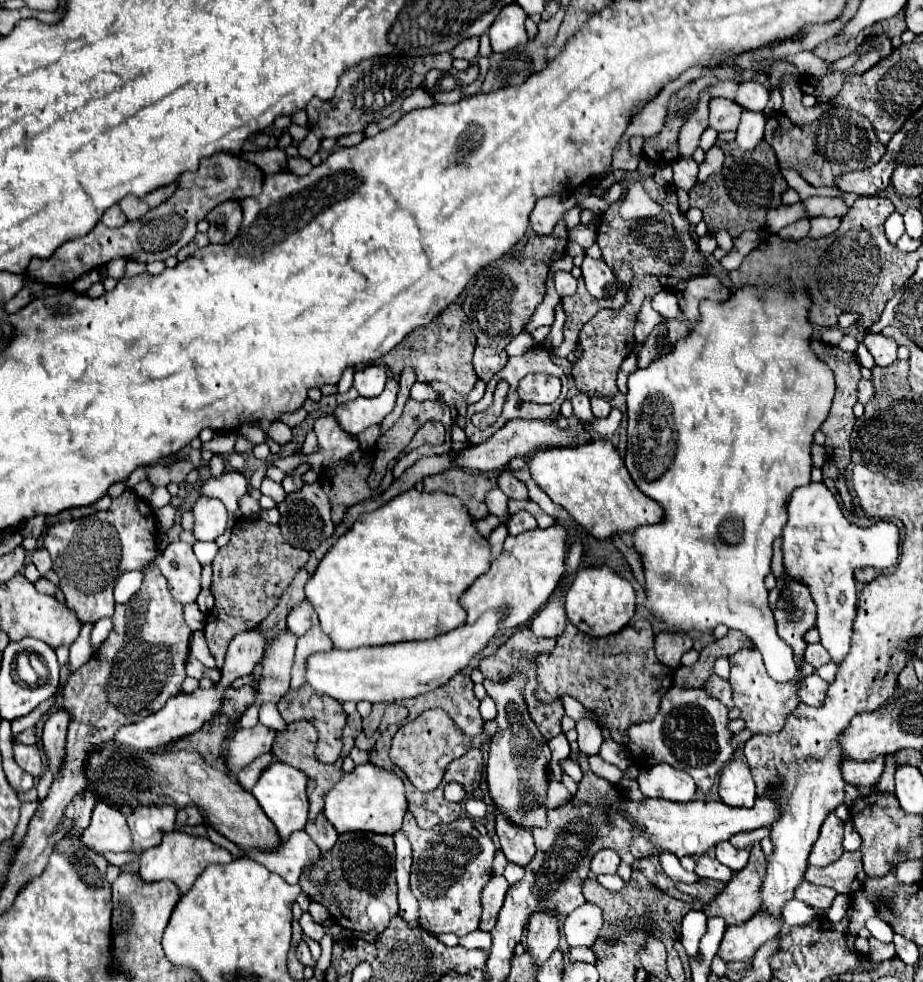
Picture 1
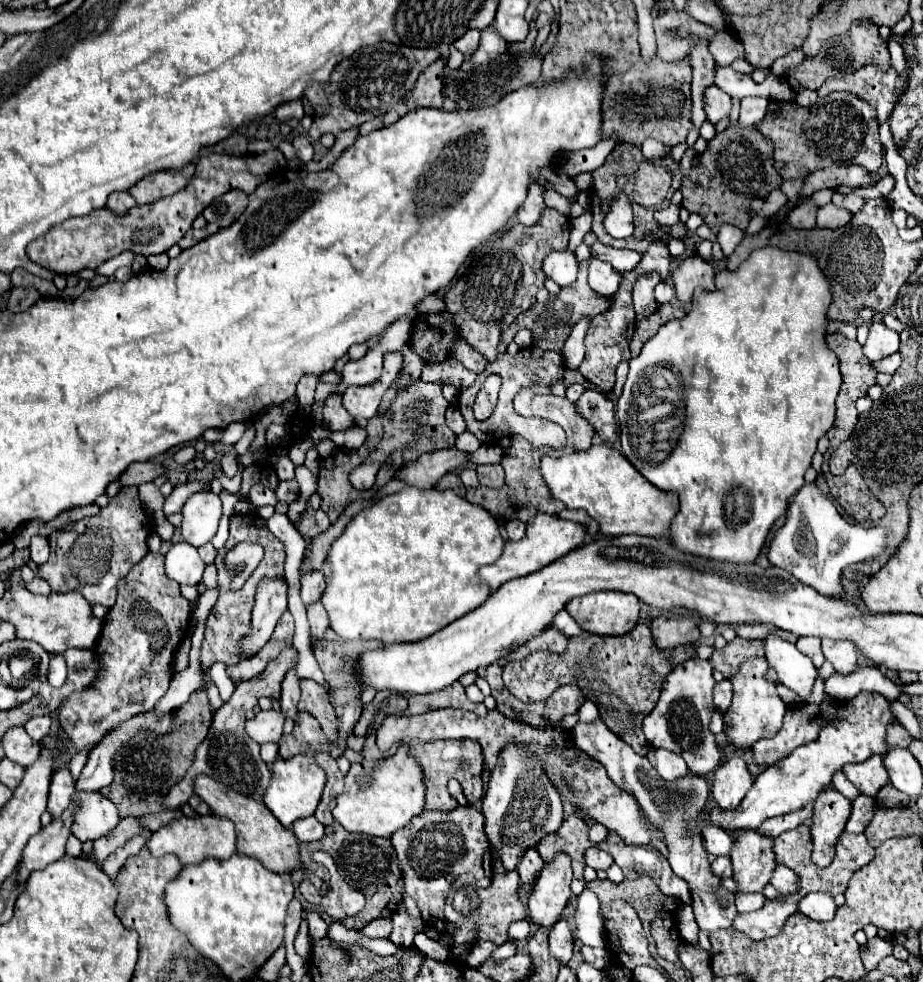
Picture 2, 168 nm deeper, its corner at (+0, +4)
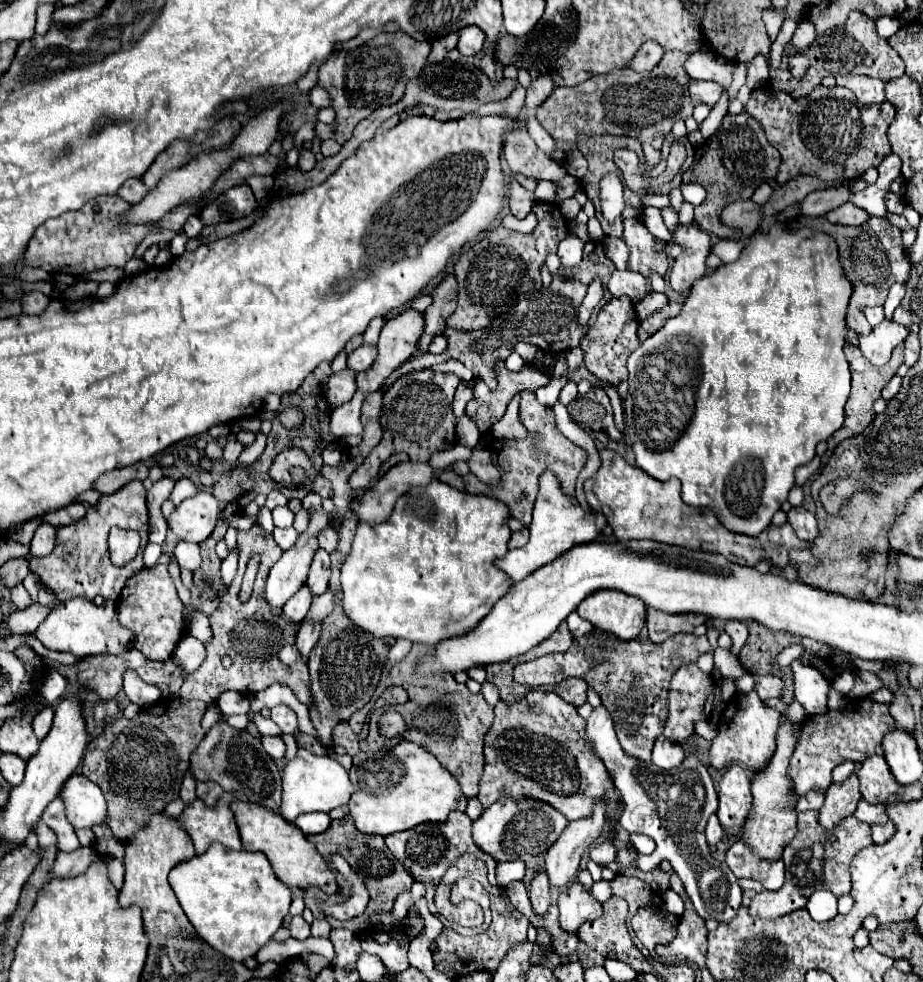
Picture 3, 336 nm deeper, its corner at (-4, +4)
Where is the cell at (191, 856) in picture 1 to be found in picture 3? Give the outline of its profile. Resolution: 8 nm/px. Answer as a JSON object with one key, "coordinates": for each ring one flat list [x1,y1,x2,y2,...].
{"coordinates":[[222,793,216,807,210,809,200,799,196,799,192,805,188,805,178,815,176,821,190,835,196,855,202,855,214,841,218,841,234,851,242,849,236,821,230,811,232,801,234,801,232,793]]}

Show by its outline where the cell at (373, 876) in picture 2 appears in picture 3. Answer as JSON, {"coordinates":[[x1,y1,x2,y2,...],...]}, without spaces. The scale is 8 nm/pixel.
{"coordinates":[[350,817,332,821,330,827,322,835,316,835,312,841,318,845,318,851,322,851,326,855,340,853,350,863,350,867,358,873,358,877,368,887,368,893,370,893,370,899,372,899,370,907,368,907,370,913,374,913,374,911,376,913,388,913,392,909,392,905,394,905,394,899,400,893,408,891,412,887,412,883,414,883,410,873,388,851,386,843,384,841,374,841,374,835,358,833,354,829,354,821,350,821]]}

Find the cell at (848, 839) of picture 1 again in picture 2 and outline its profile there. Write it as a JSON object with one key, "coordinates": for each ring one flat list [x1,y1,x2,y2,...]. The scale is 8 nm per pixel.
{"coordinates":[[858,795,854,799,854,807,852,807,852,815,850,815,848,823,846,823,846,831,850,831,850,833,862,833,870,825,870,821,872,821,874,807,876,807,874,797]]}

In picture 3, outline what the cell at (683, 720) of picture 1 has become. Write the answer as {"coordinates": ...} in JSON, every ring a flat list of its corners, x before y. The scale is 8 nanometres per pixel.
{"coordinates":[[684,663,680,665,680,669,674,673,672,681,670,681,670,691,668,691,668,719,664,723,664,731,662,735,668,737,670,741,678,741,684,743,692,733,694,733,694,725,698,721,706,721,712,713,712,705,714,705,714,679,700,671,696,663]]}

